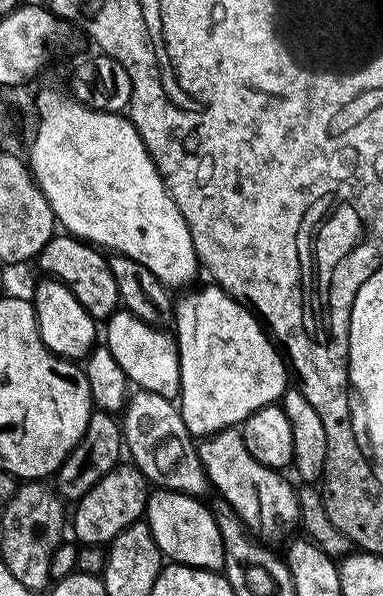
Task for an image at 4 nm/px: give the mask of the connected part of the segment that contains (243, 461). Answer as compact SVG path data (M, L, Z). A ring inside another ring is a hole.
M239 428L218 431L203 438L198 443L198 456L209 484L230 503L254 539L285 540L291 534L289 531L299 522L296 487L282 476L285 474L281 470L260 465L260 461L248 453Z

